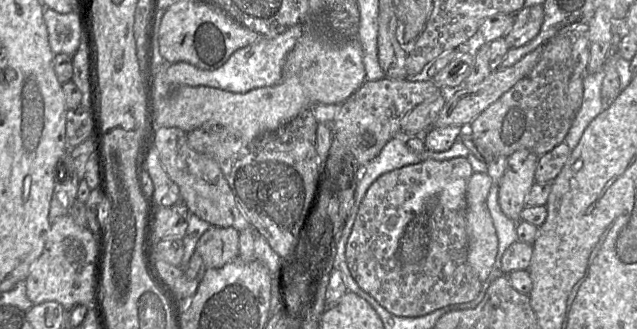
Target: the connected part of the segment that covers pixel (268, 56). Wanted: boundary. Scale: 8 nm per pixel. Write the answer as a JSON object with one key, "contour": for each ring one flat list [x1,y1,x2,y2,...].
{"contour":[[297,24,275,37,259,36,252,44,236,50,215,70,199,69,186,62,173,63,166,71,167,77,173,87,207,86,232,93,246,93,256,88,273,86,280,82,286,56,302,34,303,25]]}

